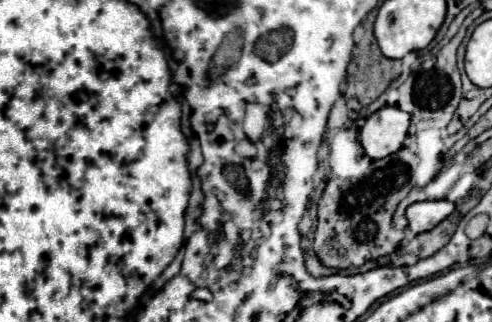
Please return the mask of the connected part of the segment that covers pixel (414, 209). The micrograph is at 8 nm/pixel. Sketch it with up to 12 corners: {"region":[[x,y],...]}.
{"region":[[449,200],[415,202],[407,208],[409,228],[435,228],[455,210]]}

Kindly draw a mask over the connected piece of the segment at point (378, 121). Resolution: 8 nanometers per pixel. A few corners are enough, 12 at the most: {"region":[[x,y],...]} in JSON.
{"region":[[385,106],[361,128],[373,160],[395,154],[407,138],[407,112]]}

